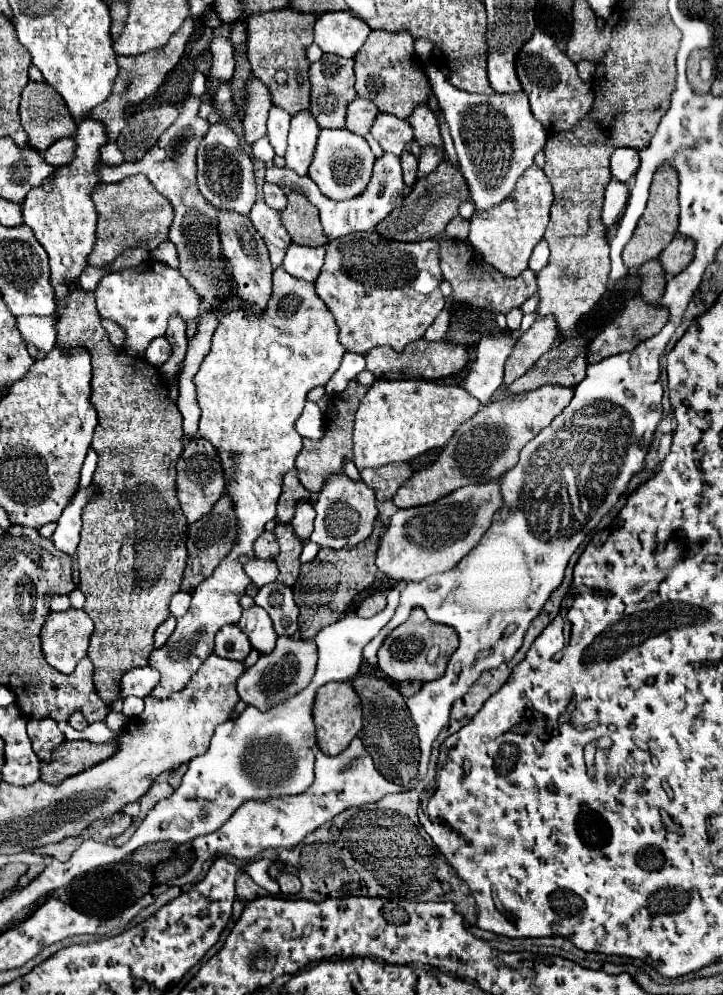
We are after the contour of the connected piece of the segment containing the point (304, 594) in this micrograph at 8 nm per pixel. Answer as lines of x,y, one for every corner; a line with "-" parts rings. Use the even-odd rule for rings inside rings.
376,521
372,535
364,543
358,543
350,549
340,549
340,551
322,547
312,563
302,565
296,585
292,587
294,601
300,607
298,631
302,639
312,639
324,625
330,625
342,619
352,599
374,583
374,577
376,577
374,559
380,543
380,533
382,533
382,523

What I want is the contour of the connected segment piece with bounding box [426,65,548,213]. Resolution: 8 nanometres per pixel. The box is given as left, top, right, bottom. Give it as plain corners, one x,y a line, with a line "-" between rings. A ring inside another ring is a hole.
434,65
426,67
426,75
432,85
432,93
450,125
458,163
466,183
470,185
470,199
478,213
488,211
510,197
516,181
534,163
534,155
544,149
548,133
540,121
532,117
528,95
524,91
478,95
452,87
446,75

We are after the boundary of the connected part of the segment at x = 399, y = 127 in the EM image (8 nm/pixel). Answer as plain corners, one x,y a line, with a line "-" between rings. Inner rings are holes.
384,113
376,115
370,135
380,143
380,147
386,153
394,153
398,157
406,151
408,143
414,139
414,131
412,125
408,125
408,121

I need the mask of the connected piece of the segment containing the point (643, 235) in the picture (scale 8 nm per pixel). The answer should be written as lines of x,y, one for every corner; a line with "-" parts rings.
664,163
654,173
648,207
646,207
642,219
638,221
638,227
636,227
630,243
624,247
622,257
624,257
626,267
640,267
650,259
656,259
660,255
660,251
664,251
664,247
674,239
674,233
678,231
678,213
680,213
680,205
678,205
678,173
668,163

